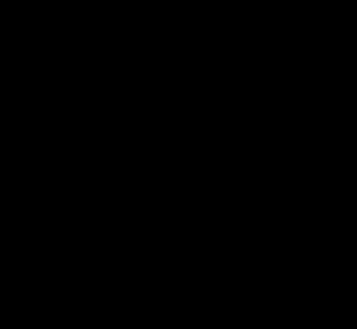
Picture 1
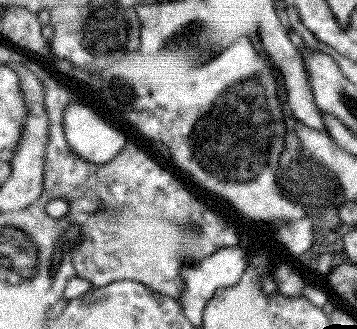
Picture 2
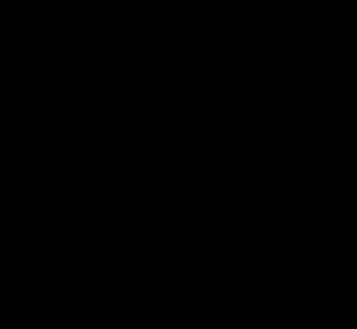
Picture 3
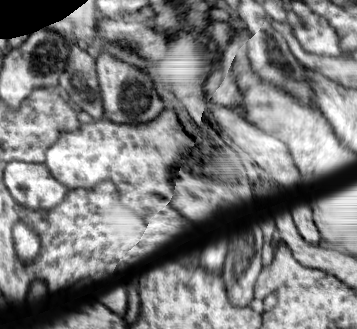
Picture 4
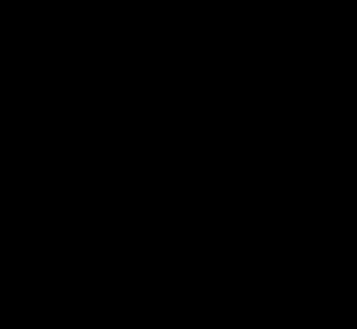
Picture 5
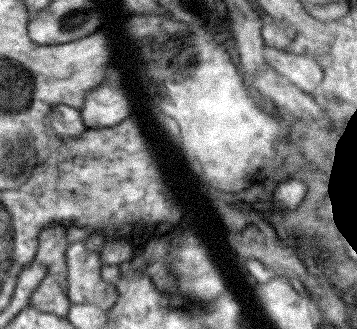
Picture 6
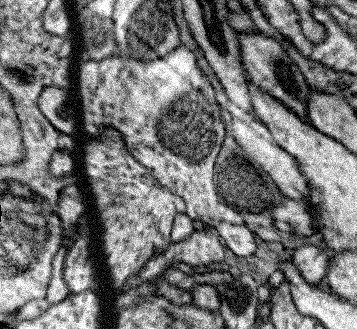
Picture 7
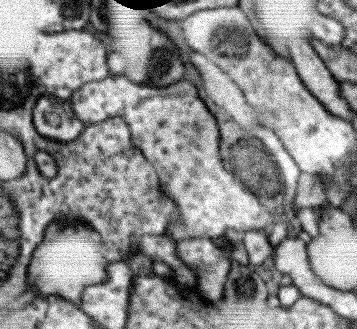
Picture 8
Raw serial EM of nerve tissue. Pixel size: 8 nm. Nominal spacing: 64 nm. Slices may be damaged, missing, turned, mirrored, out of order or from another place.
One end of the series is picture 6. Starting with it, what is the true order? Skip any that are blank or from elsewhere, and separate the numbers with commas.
6, 8, 4, 7, 2

